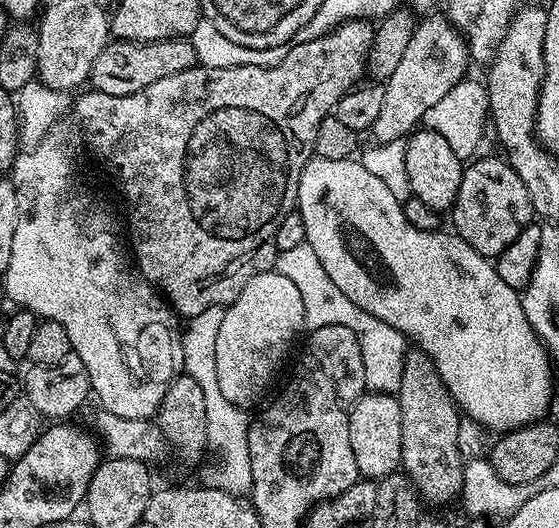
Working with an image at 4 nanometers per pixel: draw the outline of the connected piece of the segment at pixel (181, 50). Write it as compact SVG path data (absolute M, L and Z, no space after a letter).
M188 38L160 39L150 43L112 40L95 59L89 83L94 90L110 93L111 96L126 96L127 93L147 89L147 85L155 85L155 81L163 77L171 77L171 73L183 73L196 66L197 54Z

